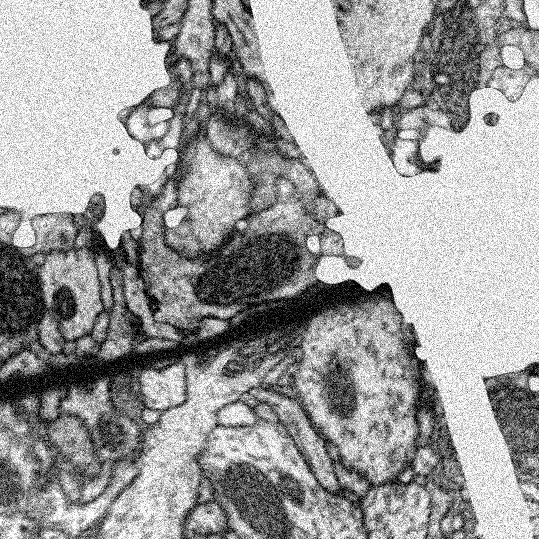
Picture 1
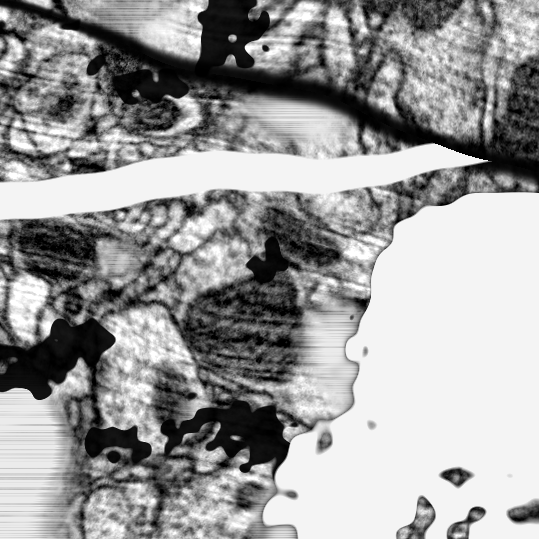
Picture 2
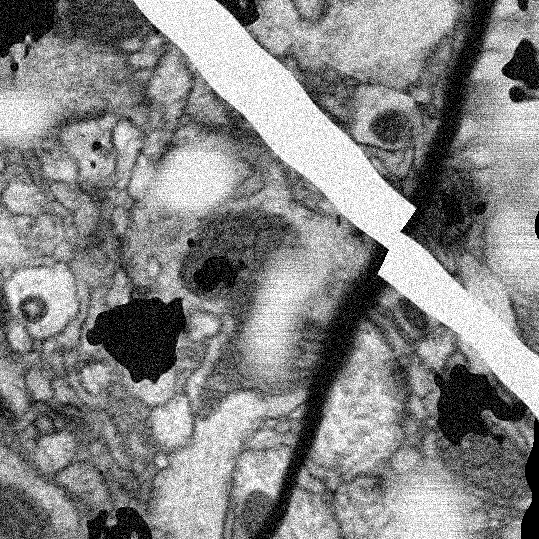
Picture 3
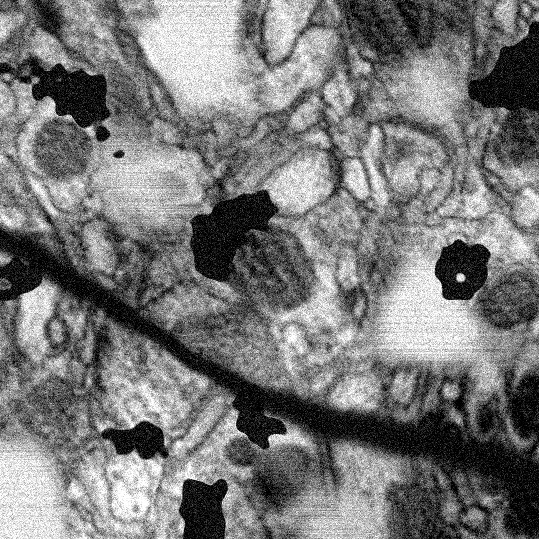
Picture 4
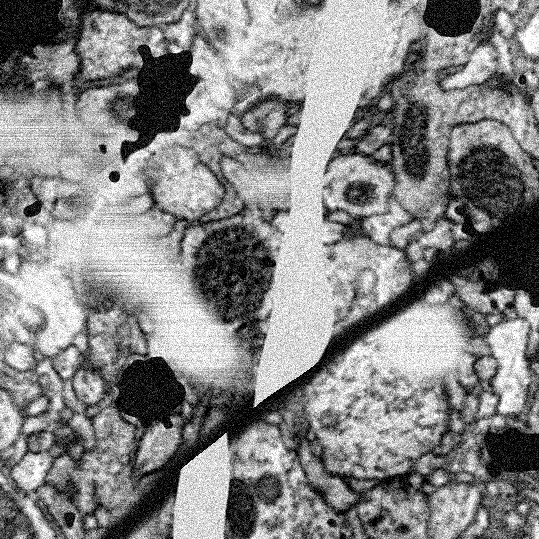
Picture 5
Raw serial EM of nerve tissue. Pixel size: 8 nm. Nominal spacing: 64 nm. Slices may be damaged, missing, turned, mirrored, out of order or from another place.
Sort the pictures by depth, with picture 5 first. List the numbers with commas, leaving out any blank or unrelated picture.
5, 4, 3, 1, 2

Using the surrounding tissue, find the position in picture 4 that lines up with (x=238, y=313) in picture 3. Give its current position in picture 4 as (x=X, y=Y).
(x=268, y=316)

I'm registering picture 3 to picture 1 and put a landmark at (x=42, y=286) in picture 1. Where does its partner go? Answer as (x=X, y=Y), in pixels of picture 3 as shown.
(x=8, y=297)

